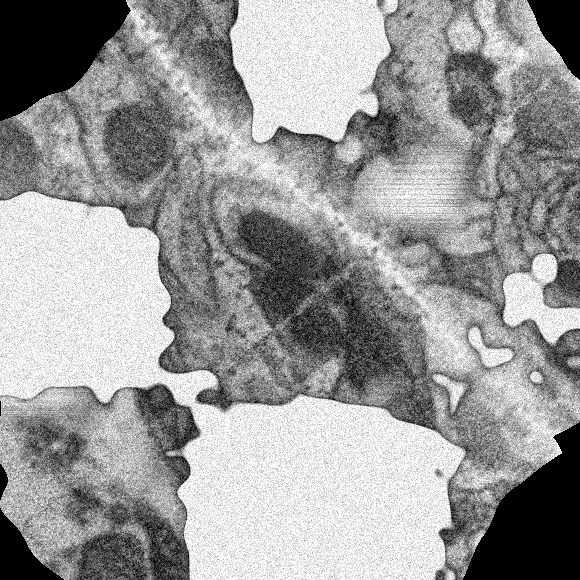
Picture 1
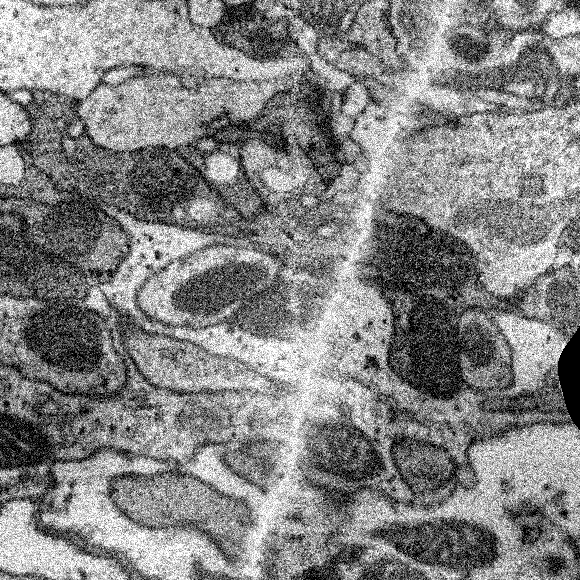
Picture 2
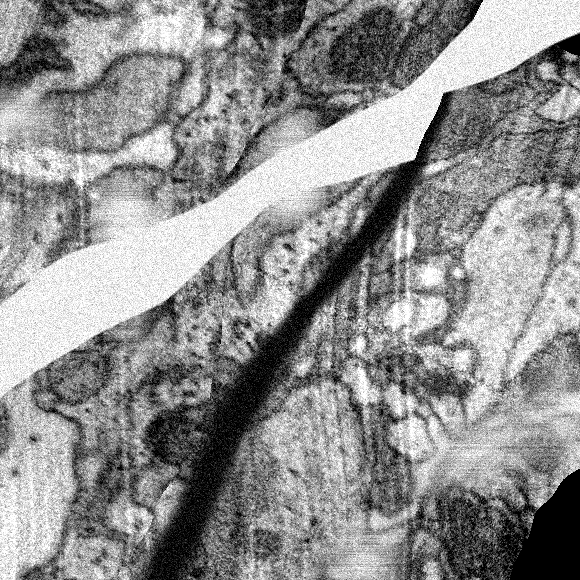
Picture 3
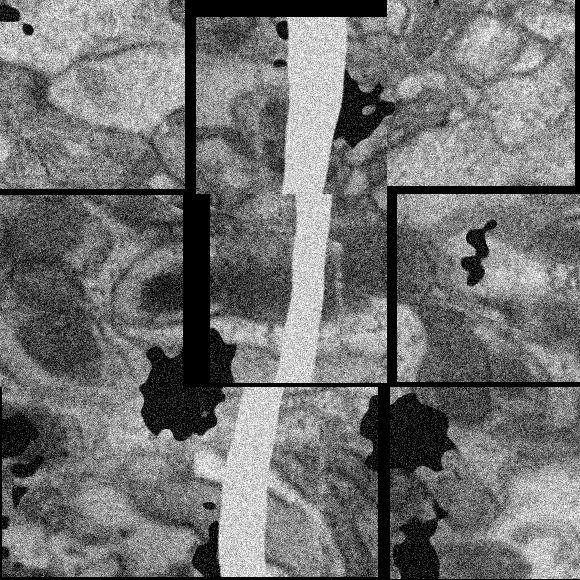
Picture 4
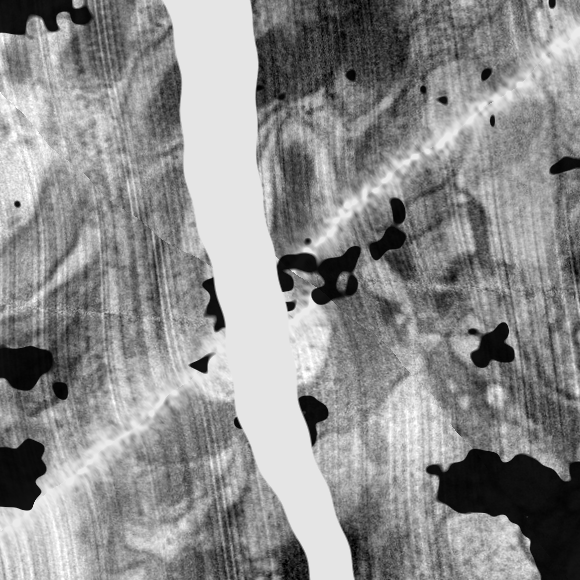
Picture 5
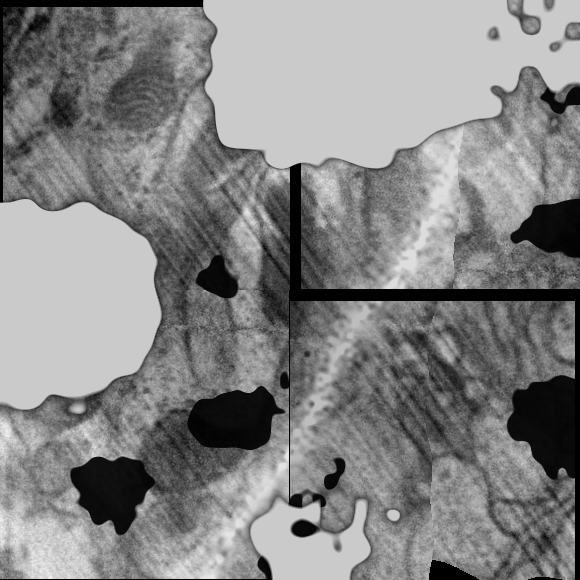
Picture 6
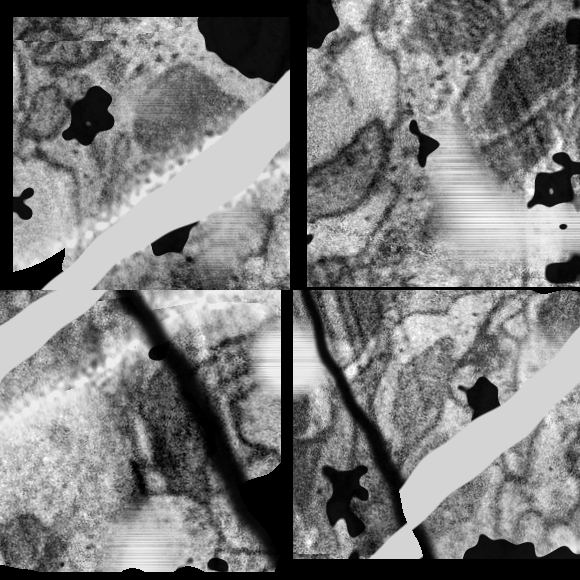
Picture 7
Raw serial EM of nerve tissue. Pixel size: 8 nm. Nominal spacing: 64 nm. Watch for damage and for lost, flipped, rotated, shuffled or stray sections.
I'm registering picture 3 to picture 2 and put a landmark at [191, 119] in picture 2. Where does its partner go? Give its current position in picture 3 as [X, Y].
[491, 273]

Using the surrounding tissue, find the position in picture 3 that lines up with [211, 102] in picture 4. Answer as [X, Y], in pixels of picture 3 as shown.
[484, 329]

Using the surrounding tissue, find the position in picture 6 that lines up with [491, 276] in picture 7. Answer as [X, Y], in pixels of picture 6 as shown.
[204, 335]

